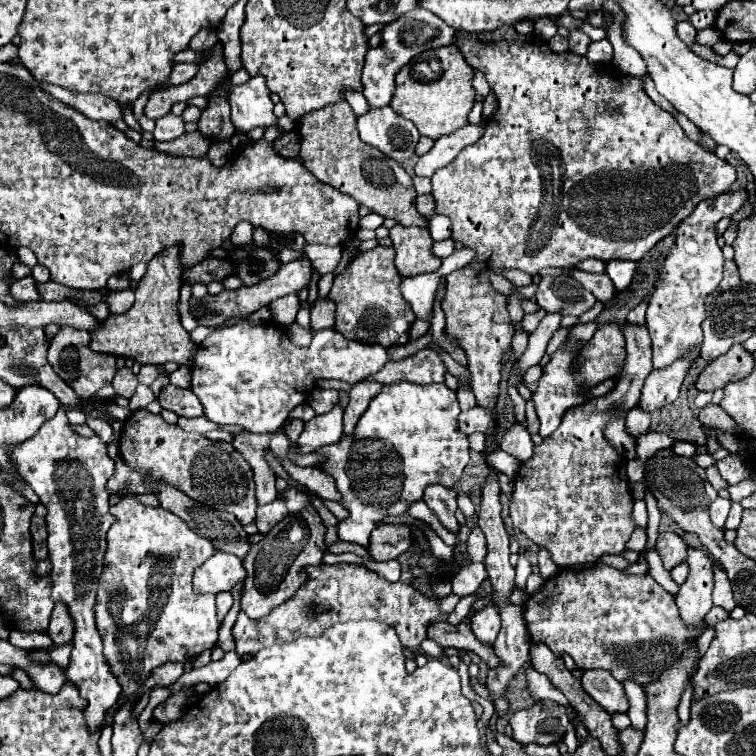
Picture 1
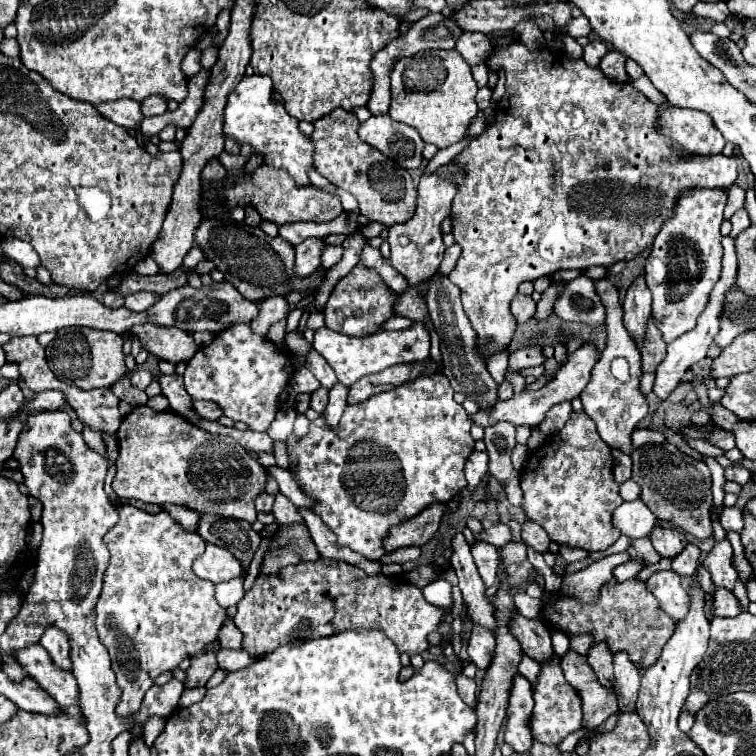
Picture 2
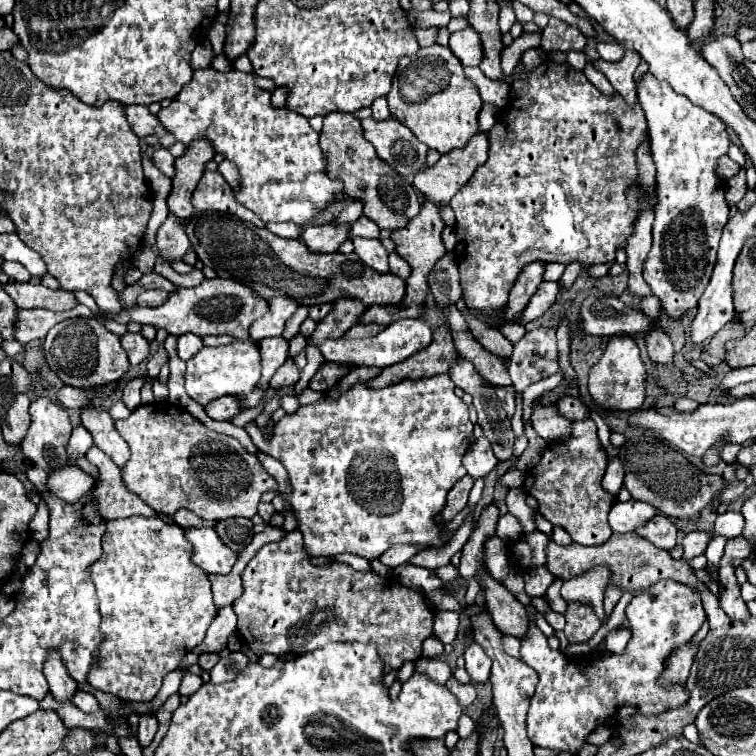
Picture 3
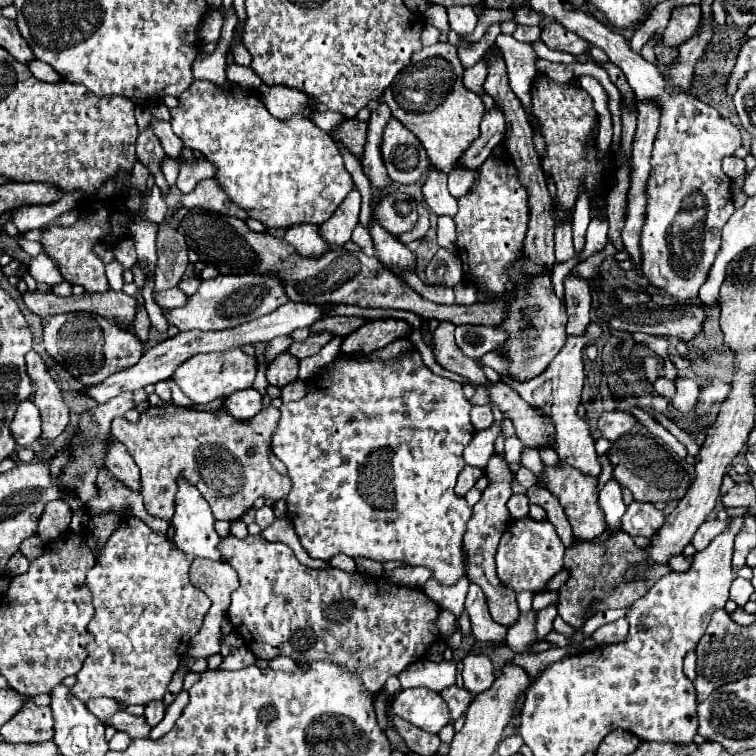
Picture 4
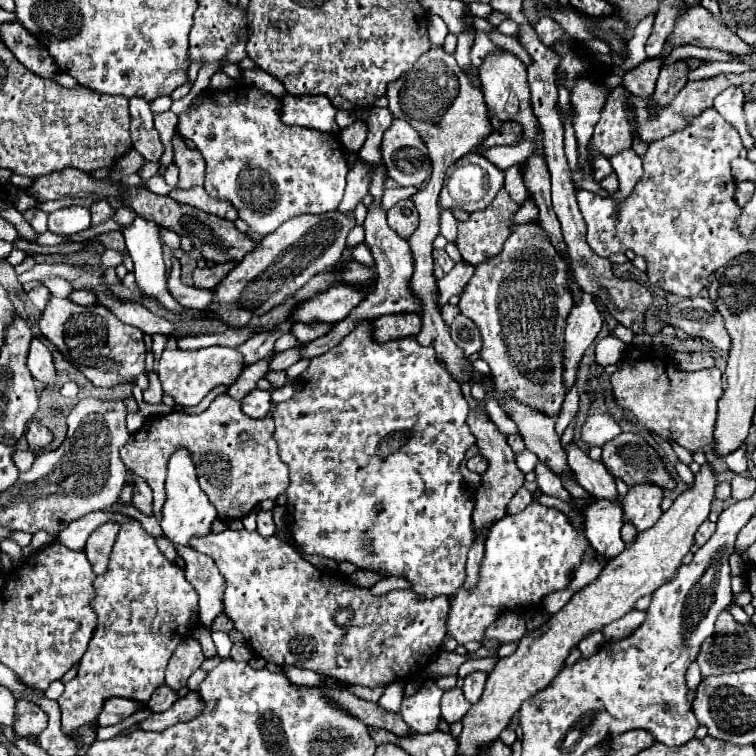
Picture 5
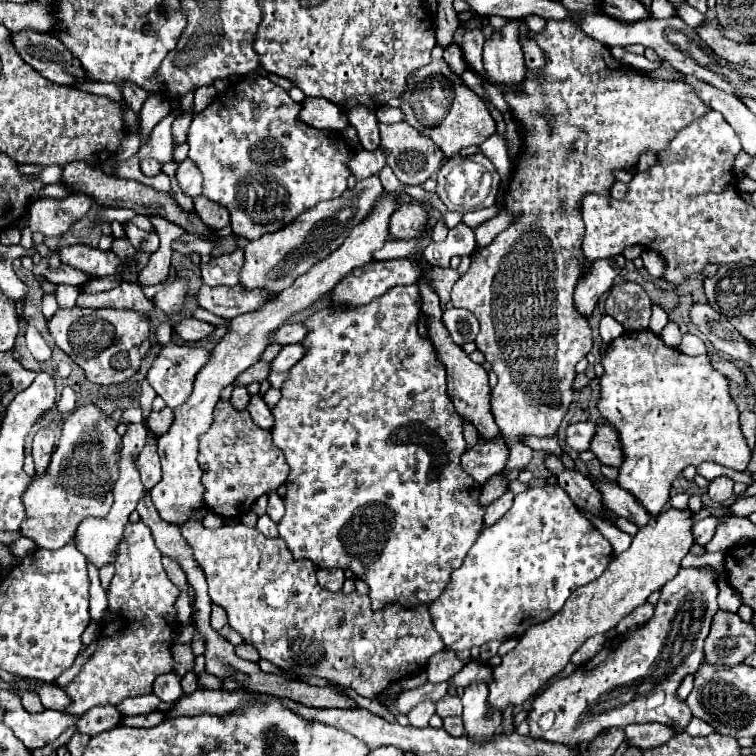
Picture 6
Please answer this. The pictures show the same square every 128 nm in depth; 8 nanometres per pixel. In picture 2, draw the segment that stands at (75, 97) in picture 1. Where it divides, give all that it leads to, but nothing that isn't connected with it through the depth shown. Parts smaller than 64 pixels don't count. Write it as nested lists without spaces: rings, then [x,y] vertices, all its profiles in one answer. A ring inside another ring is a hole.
[[[116,100],[108,104],[96,104],[94,106],[104,118],[112,120],[114,124],[120,124],[122,128],[136,128],[142,122],[140,104],[136,100]]]

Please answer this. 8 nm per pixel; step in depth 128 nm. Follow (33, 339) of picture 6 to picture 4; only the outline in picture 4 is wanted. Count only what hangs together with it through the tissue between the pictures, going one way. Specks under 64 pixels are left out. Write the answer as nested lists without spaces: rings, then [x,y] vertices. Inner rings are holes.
[[[30,350],[26,356],[28,376],[34,382],[34,404],[40,410],[42,418],[42,434],[40,442],[44,446],[50,446],[68,426],[68,406],[62,400],[62,392],[58,384],[52,380],[48,366],[42,362],[36,350]]]

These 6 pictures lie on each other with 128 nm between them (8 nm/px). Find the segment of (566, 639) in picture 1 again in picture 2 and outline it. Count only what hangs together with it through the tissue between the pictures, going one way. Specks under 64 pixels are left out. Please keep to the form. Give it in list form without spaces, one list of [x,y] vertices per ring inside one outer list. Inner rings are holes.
[[[612,578],[600,588],[598,600],[594,604],[580,604],[568,594],[554,592],[548,598],[554,608],[542,610],[546,618],[544,622],[550,624],[552,630],[562,630],[566,636],[580,636],[580,632],[592,632],[592,646],[606,642],[612,654],[628,652],[632,664],[636,668],[644,664],[646,670],[660,658],[664,644],[674,632],[674,624],[670,616],[664,616],[664,612],[660,612],[660,604],[656,604],[656,598],[652,596],[652,592],[648,592],[648,588],[644,588],[644,584],[646,582],[638,578],[630,578],[626,582],[616,582],[616,578]]]

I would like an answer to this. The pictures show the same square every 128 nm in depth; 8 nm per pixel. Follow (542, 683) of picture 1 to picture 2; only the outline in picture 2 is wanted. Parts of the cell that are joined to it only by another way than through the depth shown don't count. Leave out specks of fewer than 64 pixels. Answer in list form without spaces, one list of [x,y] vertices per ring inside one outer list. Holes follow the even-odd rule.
[[[522,656],[518,672],[522,676],[526,676],[526,680],[530,680],[530,684],[532,684],[532,690],[536,690],[536,676],[540,676],[540,664],[528,656]]]

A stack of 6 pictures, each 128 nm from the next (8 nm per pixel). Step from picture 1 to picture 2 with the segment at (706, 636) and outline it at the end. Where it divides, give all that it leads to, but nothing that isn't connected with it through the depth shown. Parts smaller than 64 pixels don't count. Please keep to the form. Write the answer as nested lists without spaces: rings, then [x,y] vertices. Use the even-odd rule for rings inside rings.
[[[700,564],[698,568],[696,569],[696,574],[698,574],[698,578],[700,580],[700,584],[702,586],[702,589],[705,592],[709,592],[712,594],[712,600],[714,601],[714,595],[716,592],[716,589],[714,588],[712,582],[711,582],[711,576],[710,573]]]

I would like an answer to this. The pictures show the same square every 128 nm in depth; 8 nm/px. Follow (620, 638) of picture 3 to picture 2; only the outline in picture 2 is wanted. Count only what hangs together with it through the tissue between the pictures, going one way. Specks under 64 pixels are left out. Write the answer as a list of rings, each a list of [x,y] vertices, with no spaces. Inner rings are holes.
[[[618,652],[614,656],[614,674],[616,674],[614,692],[618,696],[620,710],[634,712],[636,710],[636,696],[638,696],[638,688],[640,688],[640,672],[628,660],[626,652]]]

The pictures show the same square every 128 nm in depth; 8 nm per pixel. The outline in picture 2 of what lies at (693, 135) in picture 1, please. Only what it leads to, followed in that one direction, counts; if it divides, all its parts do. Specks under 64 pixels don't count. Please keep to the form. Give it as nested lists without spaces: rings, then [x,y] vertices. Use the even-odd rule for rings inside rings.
[[[643,75],[637,80],[631,80],[628,77],[628,81],[632,86],[640,90],[650,101],[657,105],[662,105],[661,107],[663,108],[665,107],[667,103],[666,98],[653,86],[646,75]]]

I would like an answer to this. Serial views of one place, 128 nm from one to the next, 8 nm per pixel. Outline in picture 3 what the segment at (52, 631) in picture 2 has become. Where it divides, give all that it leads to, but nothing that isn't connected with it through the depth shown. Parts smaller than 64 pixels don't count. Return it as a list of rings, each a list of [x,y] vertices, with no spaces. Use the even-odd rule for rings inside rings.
[[[48,652],[46,662],[44,662],[44,676],[50,686],[50,692],[54,694],[54,698],[58,702],[70,700],[78,688],[74,678],[68,674],[68,670],[62,662],[62,656],[58,652]]]

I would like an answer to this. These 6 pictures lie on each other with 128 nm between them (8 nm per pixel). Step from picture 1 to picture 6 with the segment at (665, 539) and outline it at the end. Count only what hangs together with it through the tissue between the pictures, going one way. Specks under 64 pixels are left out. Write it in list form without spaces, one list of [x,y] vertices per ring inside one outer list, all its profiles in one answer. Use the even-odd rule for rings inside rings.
[[[652,330],[626,332],[616,338],[602,358],[604,374],[600,378],[600,414],[618,430],[624,446],[624,464],[620,468],[618,486],[628,490],[636,500],[656,518],[670,498],[672,480],[688,466],[712,460],[726,468],[744,472],[750,462],[750,448],[740,430],[738,408],[728,392],[728,378],[716,372],[708,356],[686,356],[676,348],[670,348]]]

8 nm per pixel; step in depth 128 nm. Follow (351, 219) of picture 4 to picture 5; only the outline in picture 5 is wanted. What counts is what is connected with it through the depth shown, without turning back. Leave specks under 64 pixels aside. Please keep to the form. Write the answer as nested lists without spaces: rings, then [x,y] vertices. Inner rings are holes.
[[[358,158],[354,168],[348,172],[348,186],[346,186],[344,198],[338,206],[338,212],[344,212],[344,214],[354,212],[358,202],[368,194],[368,178],[370,178],[368,166]]]

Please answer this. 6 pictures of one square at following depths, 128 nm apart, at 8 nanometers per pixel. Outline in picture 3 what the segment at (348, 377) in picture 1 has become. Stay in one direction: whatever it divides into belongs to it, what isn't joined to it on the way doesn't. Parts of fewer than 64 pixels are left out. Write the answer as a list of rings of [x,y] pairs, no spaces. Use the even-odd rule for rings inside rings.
[[[416,318],[416,320],[398,320],[396,324],[390,324],[384,332],[380,332],[374,338],[366,340],[326,340],[322,344],[322,356],[326,362],[334,362],[346,368],[386,368],[396,362],[402,362],[410,358],[414,352],[420,352],[432,344],[432,330],[430,326]],[[234,340],[226,346],[216,348],[202,348],[192,360],[186,362],[186,392],[192,400],[206,406],[208,402],[220,396],[236,396],[242,402],[242,408],[254,408],[262,402],[270,384],[260,384],[260,370],[262,358],[260,348],[250,340]]]

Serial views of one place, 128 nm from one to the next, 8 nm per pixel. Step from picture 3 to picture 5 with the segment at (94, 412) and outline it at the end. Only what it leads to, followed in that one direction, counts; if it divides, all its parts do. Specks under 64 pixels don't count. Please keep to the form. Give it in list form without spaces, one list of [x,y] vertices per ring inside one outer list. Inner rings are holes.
[[[128,472],[128,480],[126,482],[132,484],[132,504],[140,512],[152,516],[152,490],[146,484],[146,480],[140,478],[140,476],[136,476],[134,472]]]

